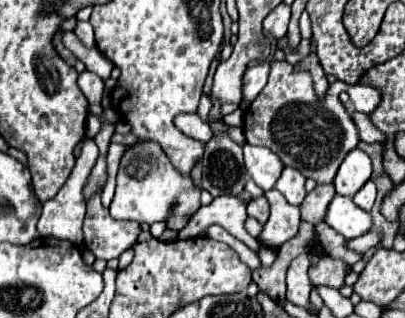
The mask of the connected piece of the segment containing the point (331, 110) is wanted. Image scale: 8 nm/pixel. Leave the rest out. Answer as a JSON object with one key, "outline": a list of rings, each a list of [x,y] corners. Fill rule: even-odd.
{"outline":[[[274,60],[268,84],[250,104],[248,114],[244,114],[246,142],[270,148],[286,166],[298,168],[306,178],[314,178],[318,184],[330,184],[344,156],[360,142],[358,128],[338,94],[340,88],[334,82],[328,86],[326,98],[316,96],[310,72],[296,72],[286,60]],[[312,116],[320,116],[320,120],[312,120]]]}

